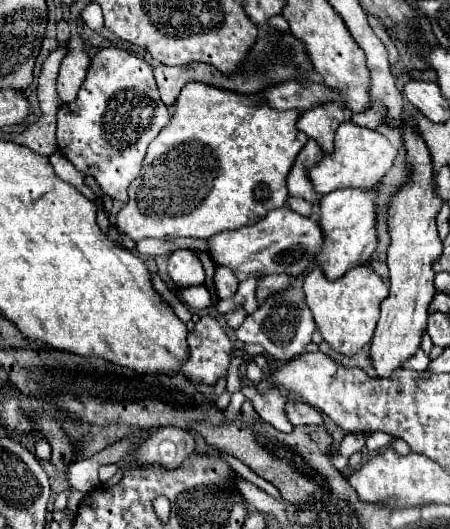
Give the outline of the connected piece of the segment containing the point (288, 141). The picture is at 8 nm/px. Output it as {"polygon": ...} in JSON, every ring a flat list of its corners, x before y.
{"polygon":[[192,82,186,84,174,104,172,110,172,120,168,126,164,126,164,130,150,142,146,158,142,162,142,170,138,174,138,178,128,186,128,202,124,204,124,208,118,212,118,220,116,226,128,234,132,240,142,240,142,238,164,238,164,240,172,240,172,238,208,238,214,236,216,232,224,232,224,230,236,230,240,226,248,226,254,224,256,220,260,220,262,216,266,216,266,212,270,208,280,208,284,206,286,198,288,198,288,188,286,188,286,176,292,168,292,162,296,158,296,154,302,150,302,146,306,144,308,136,304,132,300,132,296,128,296,120,298,120,298,112,276,112,272,108,268,108,266,104,258,102,258,96,240,96,234,92,224,92,218,88,208,88,206,84,200,82]]}

